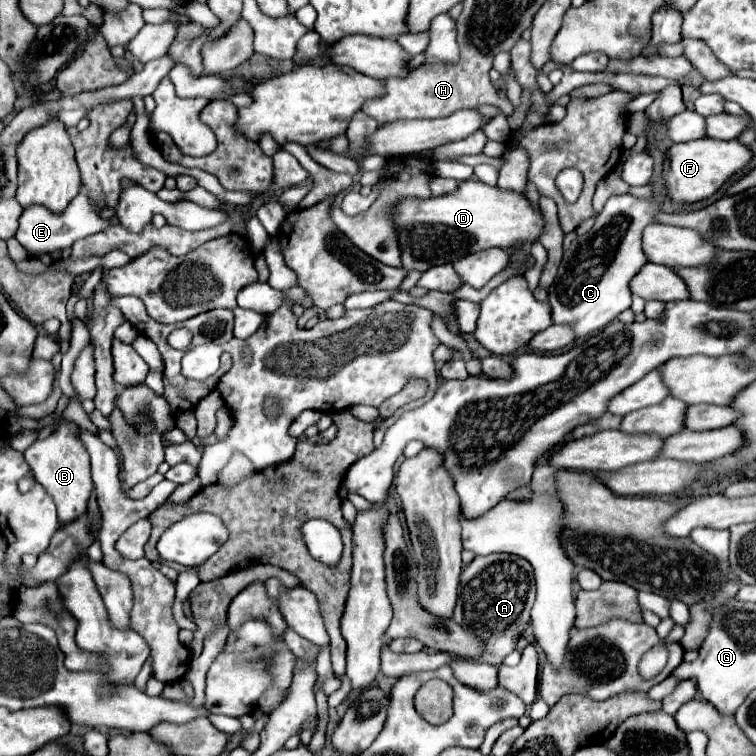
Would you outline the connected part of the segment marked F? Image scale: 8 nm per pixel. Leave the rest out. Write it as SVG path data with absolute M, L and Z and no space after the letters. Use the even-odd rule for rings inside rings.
M700 138L684 144L674 144L668 150L664 164L664 180L668 188L668 196L676 202L698 202L712 196L722 184L732 178L736 172L746 168L752 160L754 152L740 144L738 140L716 140L716 138Z

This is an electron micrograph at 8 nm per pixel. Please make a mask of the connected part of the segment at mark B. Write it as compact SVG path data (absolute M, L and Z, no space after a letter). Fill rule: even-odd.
M60 420L58 426L46 438L36 440L26 452L26 462L32 468L36 482L40 482L46 492L54 498L58 508L60 524L68 524L80 518L86 512L86 504L92 492L92 478L90 478L90 456L86 446L80 440L80 426L70 420Z

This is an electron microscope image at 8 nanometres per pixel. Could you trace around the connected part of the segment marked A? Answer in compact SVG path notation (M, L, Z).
M488 554L476 556L460 576L458 602L454 620L484 638L486 652L480 662L502 664L502 660L516 648L520 634L530 622L530 608L536 596L534 570L528 560L514 554Z

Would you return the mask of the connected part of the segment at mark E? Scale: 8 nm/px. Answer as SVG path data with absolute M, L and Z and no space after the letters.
M80 192L68 204L68 208L60 214L48 212L48 208L42 204L32 204L32 206L24 208L18 224L20 226L16 232L16 240L30 252L30 256L42 256L42 254L52 254L54 250L64 250L64 248L72 246L76 240L98 234L98 232L106 230L108 226L112 226L108 220L98 216L96 208L92 206L92 202L88 200L88 196L84 192Z

